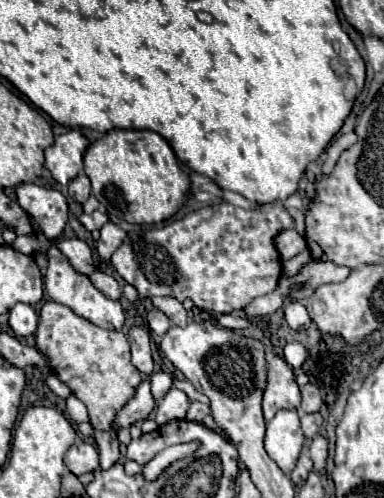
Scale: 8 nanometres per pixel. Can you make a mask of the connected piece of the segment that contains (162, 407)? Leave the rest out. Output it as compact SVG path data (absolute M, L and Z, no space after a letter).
M172 387L166 393L166 397L160 401L160 405L158 405L156 413L154 413L154 421L158 425L164 425L164 423L170 423L174 419L184 419L186 411L188 411L188 405L190 405L190 401L188 401L186 393Z

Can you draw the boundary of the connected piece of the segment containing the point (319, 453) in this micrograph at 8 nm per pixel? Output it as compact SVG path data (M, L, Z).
M318 435L312 439L310 443L310 459L314 461L314 469L316 471L324 471L326 467L326 459L328 459L328 439Z

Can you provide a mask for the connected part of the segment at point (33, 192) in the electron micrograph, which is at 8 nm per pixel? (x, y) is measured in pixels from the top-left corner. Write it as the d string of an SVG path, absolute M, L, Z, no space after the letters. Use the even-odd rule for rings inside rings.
M20 183L14 189L18 205L30 213L30 217L42 229L42 235L50 241L58 241L68 221L68 203L60 191L46 189L34 183Z

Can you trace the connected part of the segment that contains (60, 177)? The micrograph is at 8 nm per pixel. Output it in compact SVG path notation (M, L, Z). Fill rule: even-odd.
M72 129L60 137L56 137L54 145L50 145L44 153L44 167L52 173L52 177L62 183L68 185L68 181L72 181L78 171L82 169L82 153L88 147L88 139L78 131Z

